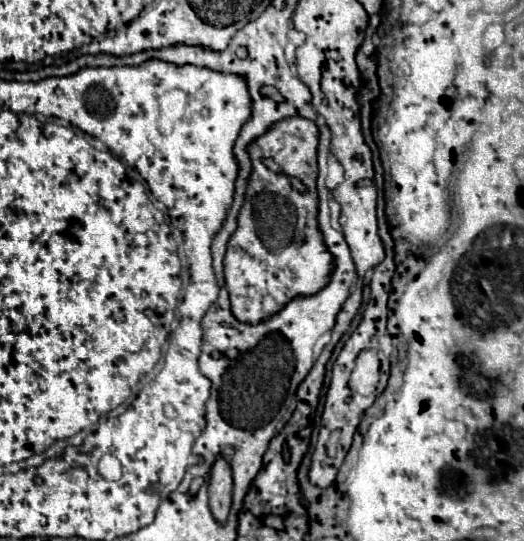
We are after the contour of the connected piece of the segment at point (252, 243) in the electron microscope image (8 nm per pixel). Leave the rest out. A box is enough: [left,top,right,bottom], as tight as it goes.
[223,116,333,324]

